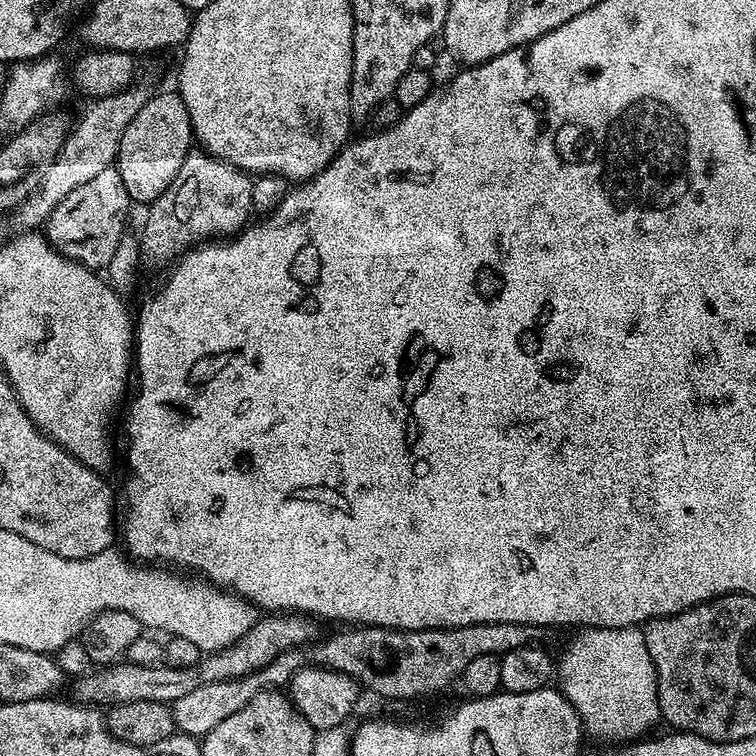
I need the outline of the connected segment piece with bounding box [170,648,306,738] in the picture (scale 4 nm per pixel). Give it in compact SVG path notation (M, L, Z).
M291 648L288 652L278 654L278 658L262 666L259 672L252 672L249 676L234 678L226 682L210 682L198 686L198 690L190 690L190 694L178 698L178 702L170 706L176 723L176 732L193 738L202 738L210 730L214 730L218 722L223 722L225 718L230 718L230 714L242 710L242 706L246 706L246 702L250 702L254 694L265 690L283 689L291 684L294 674L298 674L300 668L305 667L304 654L301 649Z

